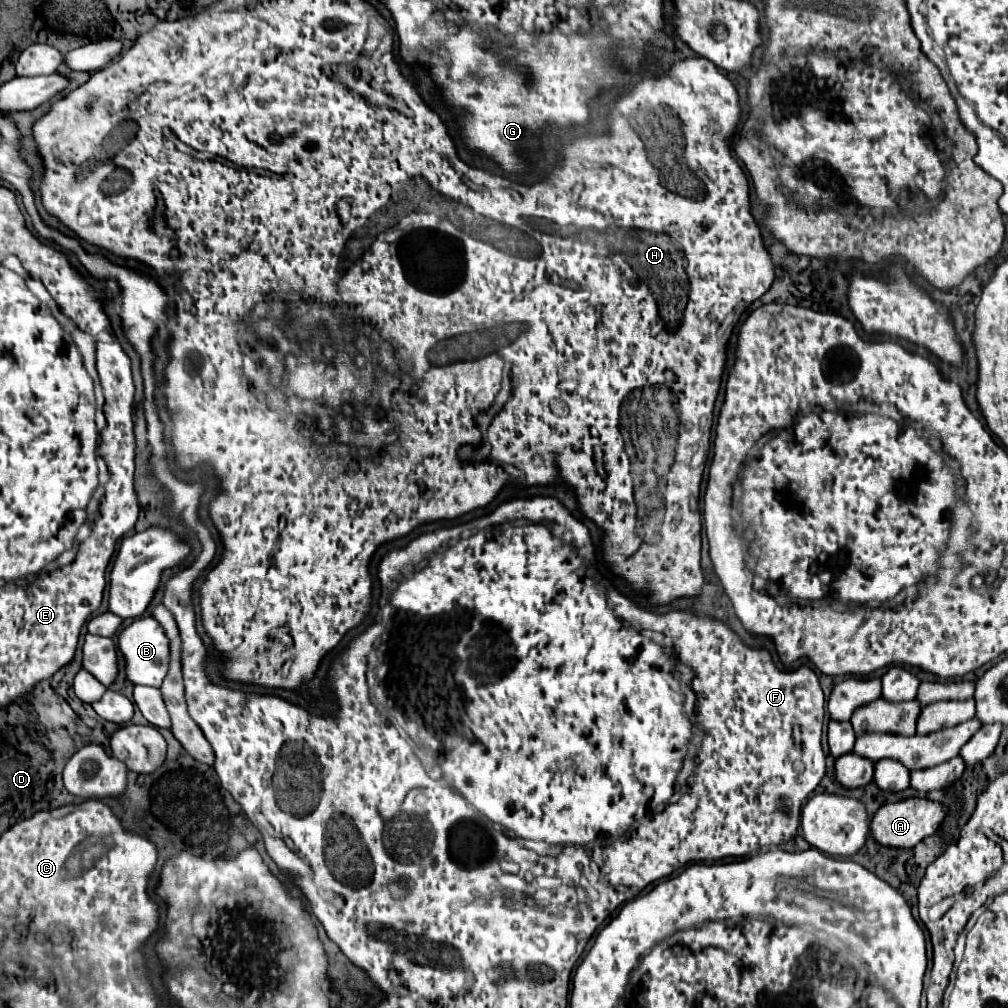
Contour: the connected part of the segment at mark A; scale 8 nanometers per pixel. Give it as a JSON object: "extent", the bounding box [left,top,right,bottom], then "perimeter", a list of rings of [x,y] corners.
{"extent":[870,797,948,849],"perimeter":[[[910,797],[910,799],[898,801],[898,803],[882,805],[870,821],[870,829],[872,829],[870,833],[880,845],[908,849],[908,847],[914,847],[916,843],[920,843],[922,839],[930,837],[940,827],[940,823],[944,821],[946,815],[948,815],[946,805],[942,805],[938,801],[930,801],[926,797]]]}

